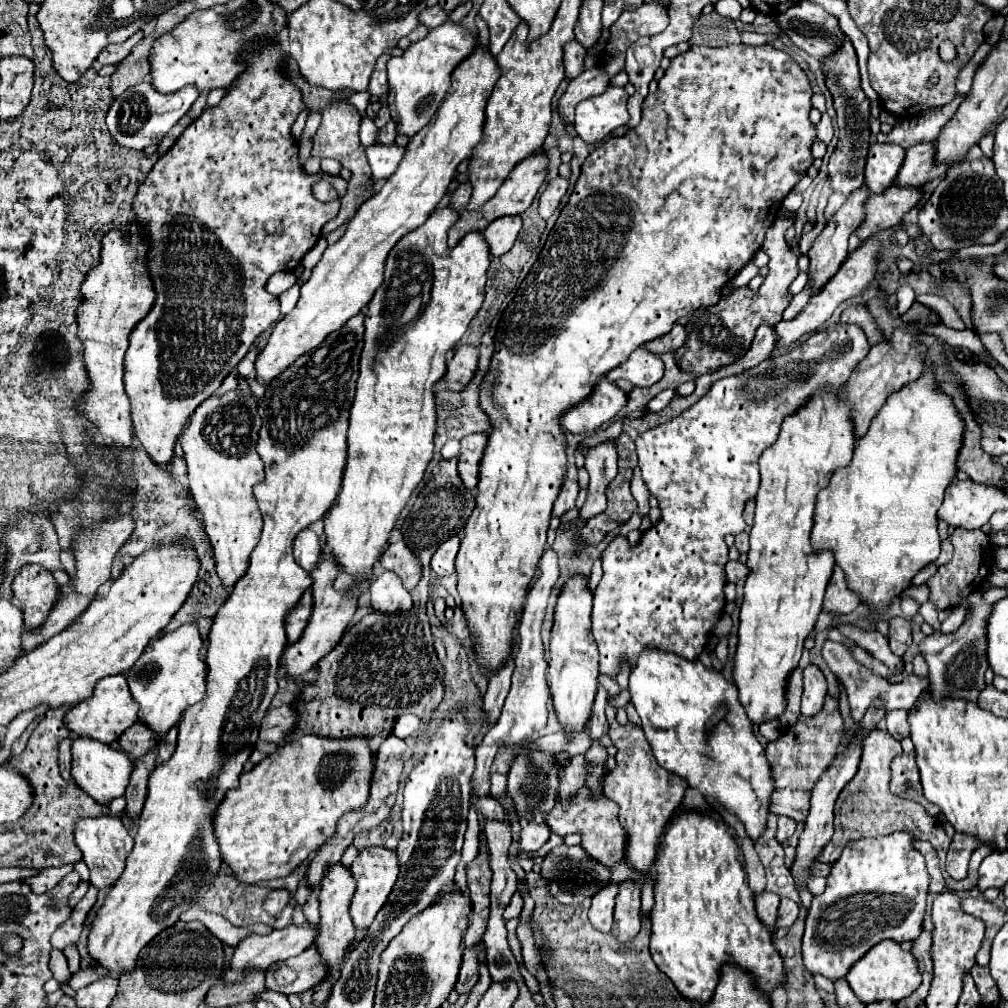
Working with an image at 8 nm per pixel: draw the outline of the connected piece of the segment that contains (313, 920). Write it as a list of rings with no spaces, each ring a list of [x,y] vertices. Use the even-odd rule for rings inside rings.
[[[317,894],[309,896],[307,904],[303,906],[303,914],[305,914],[309,924],[319,924],[319,900],[317,900]]]

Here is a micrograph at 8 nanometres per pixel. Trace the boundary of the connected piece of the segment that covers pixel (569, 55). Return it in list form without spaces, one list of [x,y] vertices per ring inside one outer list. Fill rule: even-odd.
[[[576,40],[565,44],[563,48],[563,64],[565,64],[565,76],[567,80],[577,78],[583,70],[585,70],[585,48],[581,44],[577,44]]]

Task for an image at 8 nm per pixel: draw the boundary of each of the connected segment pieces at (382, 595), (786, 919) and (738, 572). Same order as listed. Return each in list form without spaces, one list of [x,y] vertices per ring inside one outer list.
[[[381,572],[371,582],[371,606],[379,612],[407,612],[413,606],[411,594],[403,588],[399,576],[393,572]]]
[[[781,898],[781,906],[779,906],[779,928],[789,928],[793,926],[793,922],[799,916],[799,904],[789,900],[789,898]]]
[[[727,562],[727,568],[725,568],[729,582],[739,582],[739,580],[745,580],[747,570],[749,570],[749,568],[747,568],[745,564],[741,564],[741,562]]]

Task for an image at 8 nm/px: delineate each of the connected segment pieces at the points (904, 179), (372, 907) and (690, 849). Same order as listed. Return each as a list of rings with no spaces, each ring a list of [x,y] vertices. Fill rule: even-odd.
[[[929,142],[929,144],[917,144],[917,146],[907,148],[905,160],[903,160],[893,184],[899,184],[901,188],[903,186],[923,186],[939,176],[945,176],[947,168],[935,164],[935,160],[933,160],[935,148],[931,148],[931,146],[933,144]]]
[[[365,848],[357,858],[355,862],[351,864],[351,872],[353,872],[353,878],[357,882],[357,890],[353,894],[353,900],[349,904],[349,914],[351,914],[351,920],[355,924],[357,930],[365,930],[371,920],[375,918],[375,914],[383,908],[383,904],[387,902],[387,896],[397,880],[397,874],[399,874],[399,862],[397,862],[397,854],[393,850],[387,850],[387,848]]]
[[[679,810],[661,834],[655,870],[655,906],[649,916],[653,924],[651,956],[657,968],[671,976],[673,984],[687,1000],[705,1004],[717,986],[719,968],[725,962],[739,964],[741,968],[753,972],[759,988],[763,988],[767,994],[773,990],[775,984],[783,982],[785,976],[781,956],[771,944],[771,932],[757,918],[753,890],[749,888],[745,872],[745,858],[741,846],[729,834],[729,828],[719,828],[719,824],[707,814],[695,810]]]

